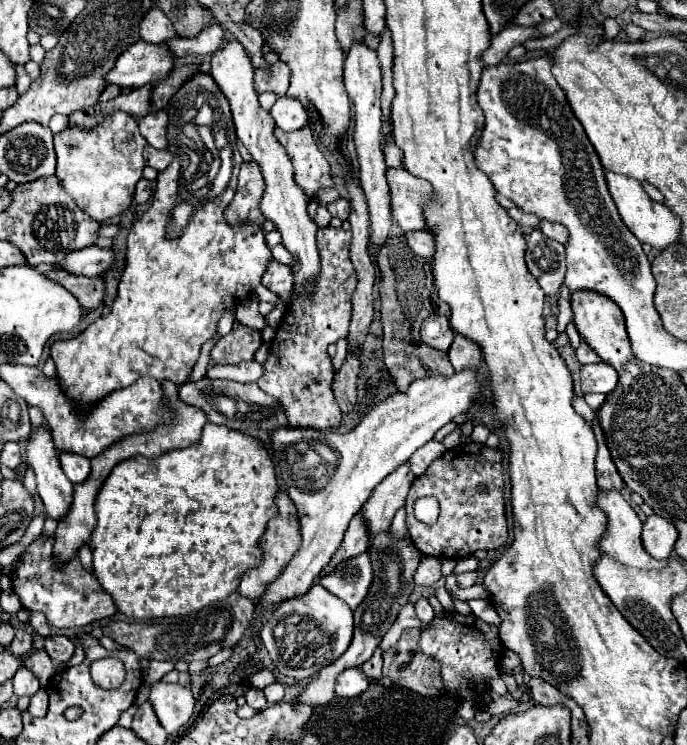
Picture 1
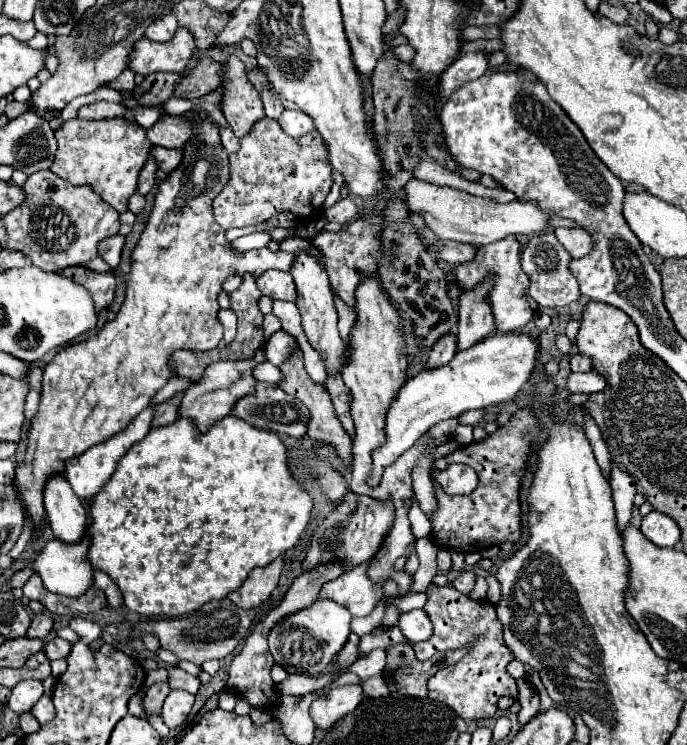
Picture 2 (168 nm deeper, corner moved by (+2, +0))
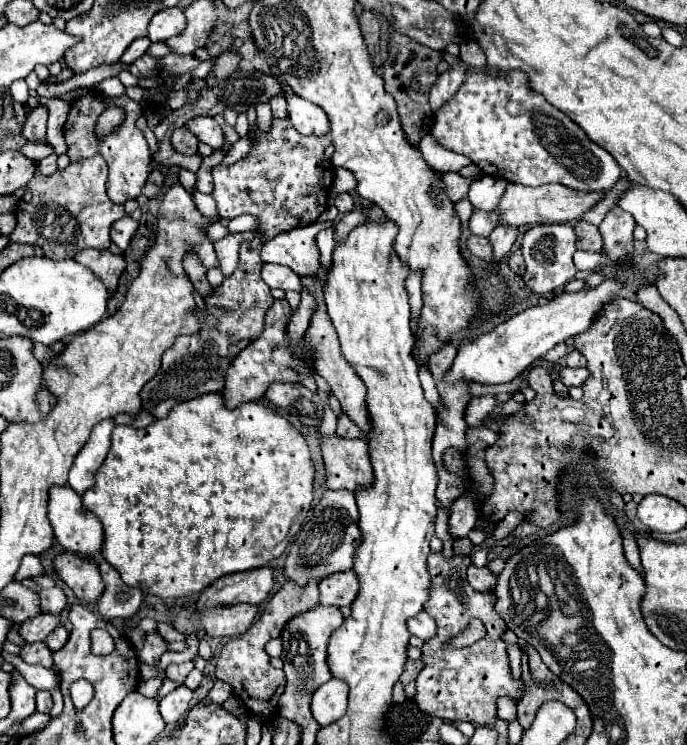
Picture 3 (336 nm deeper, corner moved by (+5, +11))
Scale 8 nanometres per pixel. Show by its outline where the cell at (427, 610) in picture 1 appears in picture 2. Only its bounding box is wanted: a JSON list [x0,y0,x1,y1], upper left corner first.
[399,608,431,644]

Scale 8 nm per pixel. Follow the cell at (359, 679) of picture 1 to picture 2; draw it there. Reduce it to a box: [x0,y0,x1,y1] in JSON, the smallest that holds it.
[311,684,363,728]

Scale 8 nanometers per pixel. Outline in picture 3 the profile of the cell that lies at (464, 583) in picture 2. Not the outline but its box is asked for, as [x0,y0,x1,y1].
[468,565,496,591]

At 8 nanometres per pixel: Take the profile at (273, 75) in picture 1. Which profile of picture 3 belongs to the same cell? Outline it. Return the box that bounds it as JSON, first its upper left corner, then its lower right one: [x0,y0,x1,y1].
[270,97,288,119]

